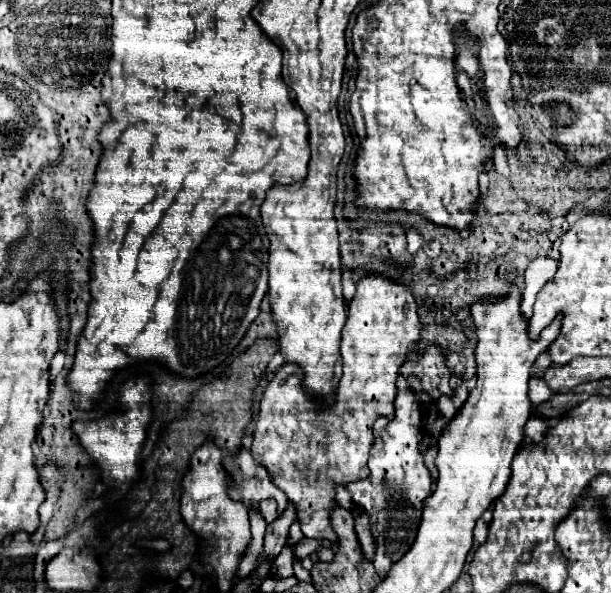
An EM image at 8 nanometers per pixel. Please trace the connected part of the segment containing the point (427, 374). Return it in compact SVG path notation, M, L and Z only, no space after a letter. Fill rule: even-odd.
M430 343L420 359L408 359L400 373L414 391L428 391L432 401L438 401L440 395L452 395L450 387L450 369L446 367L446 355L440 345Z

